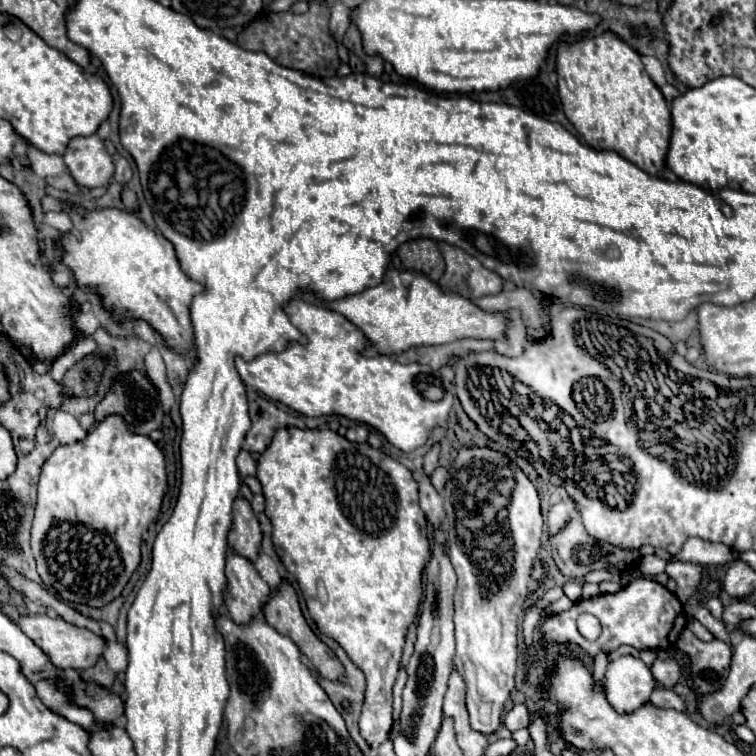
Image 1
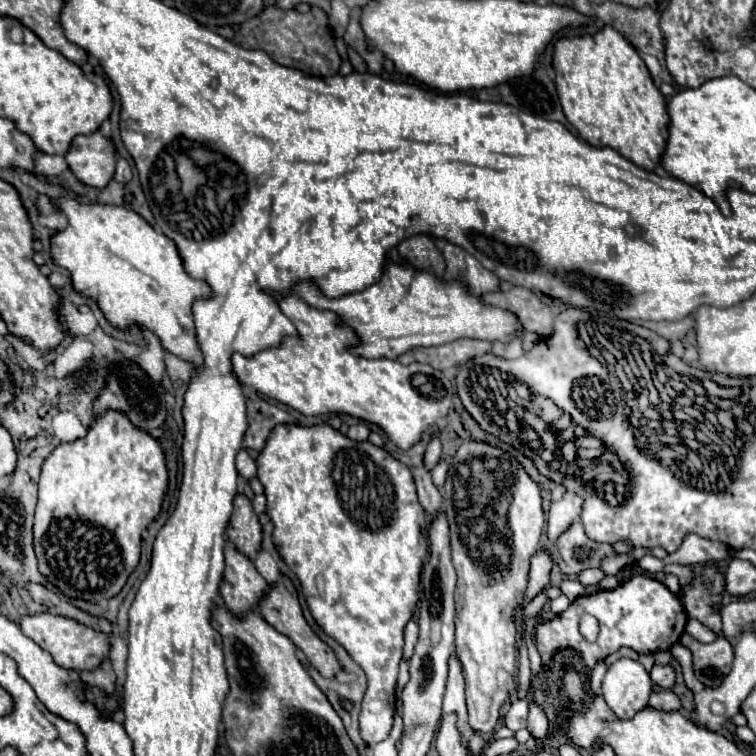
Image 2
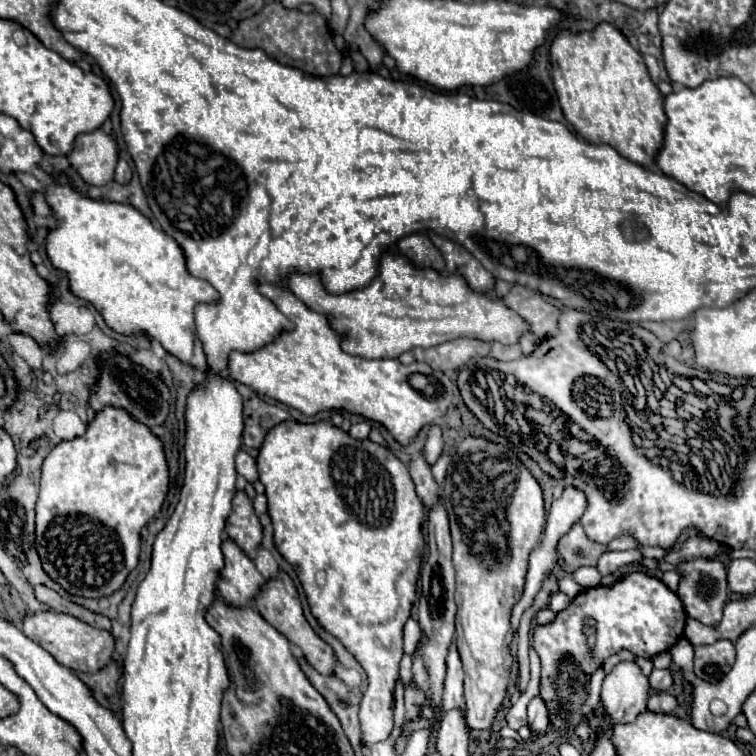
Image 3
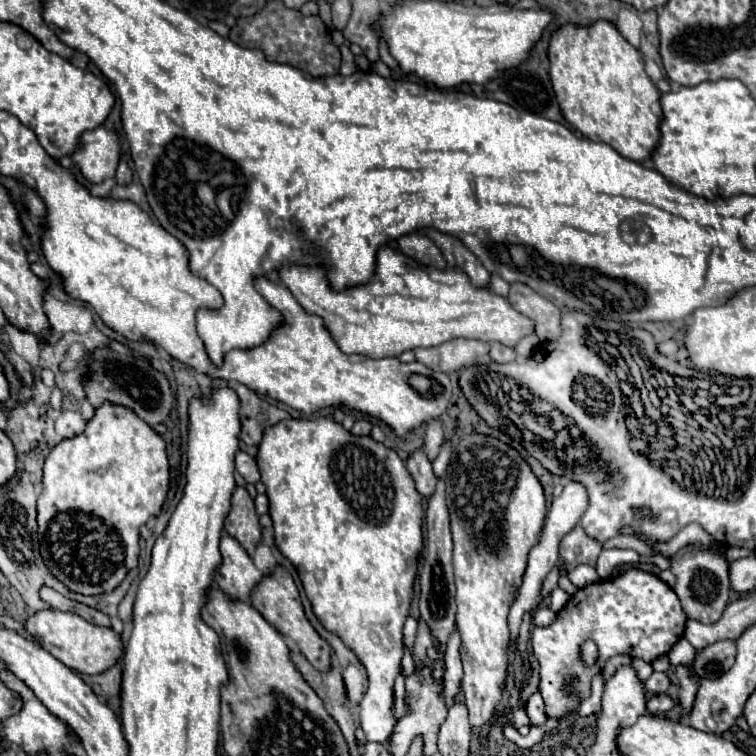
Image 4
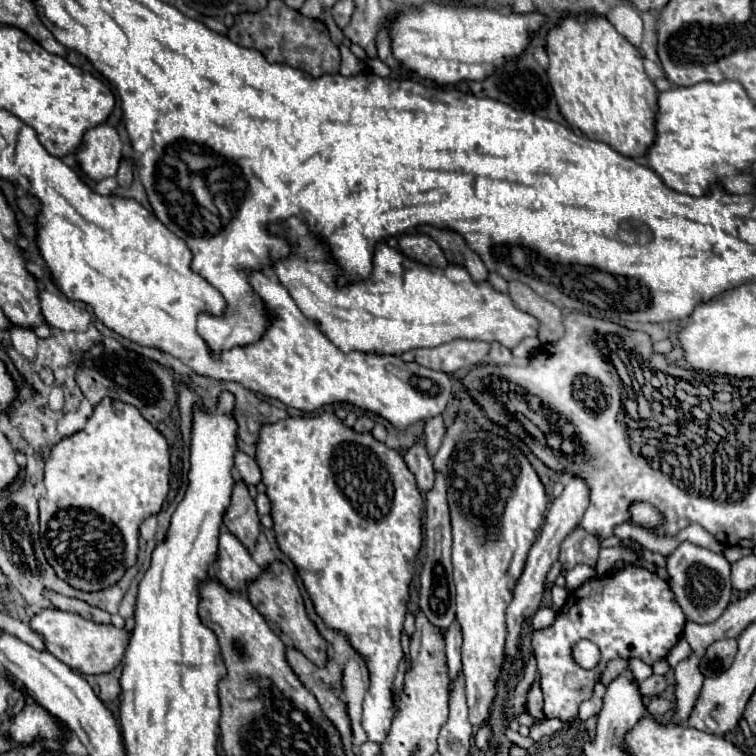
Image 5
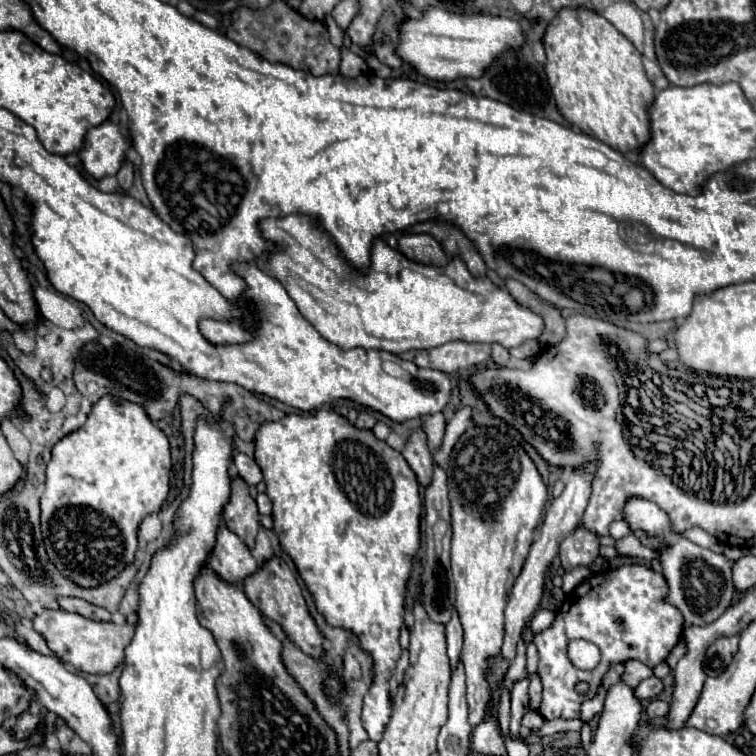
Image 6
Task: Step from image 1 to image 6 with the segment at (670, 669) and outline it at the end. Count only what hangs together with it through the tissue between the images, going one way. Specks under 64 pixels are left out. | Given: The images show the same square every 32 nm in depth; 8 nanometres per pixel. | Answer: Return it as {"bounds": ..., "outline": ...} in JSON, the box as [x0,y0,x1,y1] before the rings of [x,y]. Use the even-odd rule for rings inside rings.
{"bounds":[634,676,662,702],"outline":[[[650,676],[646,680],[642,680],[636,688],[634,688],[634,696],[642,702],[642,700],[652,700],[662,692],[662,680],[656,676]]]}

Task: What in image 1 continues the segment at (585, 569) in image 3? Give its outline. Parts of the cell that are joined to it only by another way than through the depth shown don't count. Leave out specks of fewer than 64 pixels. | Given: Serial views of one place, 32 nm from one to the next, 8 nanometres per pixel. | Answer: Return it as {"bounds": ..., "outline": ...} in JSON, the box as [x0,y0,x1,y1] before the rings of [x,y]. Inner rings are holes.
{"bounds":[582,570,620,584],"outline":[[[594,570],[594,572],[584,574],[584,578],[582,578],[582,582],[592,582],[592,584],[600,584],[602,580],[620,580],[620,576],[608,574],[606,570]]]}

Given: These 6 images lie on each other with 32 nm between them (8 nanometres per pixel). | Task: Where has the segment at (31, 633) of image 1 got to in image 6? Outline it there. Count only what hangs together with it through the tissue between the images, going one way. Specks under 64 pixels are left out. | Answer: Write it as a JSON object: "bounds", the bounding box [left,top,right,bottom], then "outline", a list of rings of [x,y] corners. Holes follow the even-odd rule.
{"bounds":[34,608,136,674],"outline":[[[58,608],[58,610],[44,610],[42,614],[34,616],[34,630],[44,636],[48,648],[56,652],[66,664],[72,664],[88,674],[108,674],[118,664],[124,662],[124,648],[132,640],[136,624],[96,622],[80,614],[72,614]]]}

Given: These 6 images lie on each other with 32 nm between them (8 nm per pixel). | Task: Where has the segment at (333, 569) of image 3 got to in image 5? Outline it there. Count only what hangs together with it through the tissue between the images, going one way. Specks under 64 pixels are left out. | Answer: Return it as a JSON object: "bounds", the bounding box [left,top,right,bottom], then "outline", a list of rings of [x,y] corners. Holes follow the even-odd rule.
{"bounds":[256,412,424,742],"outline":[[[320,412],[318,416],[290,416],[274,424],[264,424],[256,444],[256,462],[272,502],[270,516],[280,550],[294,562],[324,624],[346,634],[350,644],[368,662],[370,688],[364,696],[362,726],[368,740],[382,742],[394,716],[392,680],[404,656],[400,634],[414,560],[422,546],[424,500],[418,492],[416,478],[396,450],[378,442],[370,432],[354,432],[354,428],[348,428],[330,412]]]}

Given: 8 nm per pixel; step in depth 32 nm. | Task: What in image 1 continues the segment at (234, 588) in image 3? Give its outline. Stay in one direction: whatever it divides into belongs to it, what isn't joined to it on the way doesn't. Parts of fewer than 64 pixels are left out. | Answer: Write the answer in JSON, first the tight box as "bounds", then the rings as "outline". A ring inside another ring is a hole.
{"bounds":[226,548,270,624],"outline":[[[228,548],[226,554],[226,580],[226,610],[234,622],[244,624],[260,612],[266,596],[270,594],[270,588],[256,572],[252,562],[236,554],[232,548]]]}

